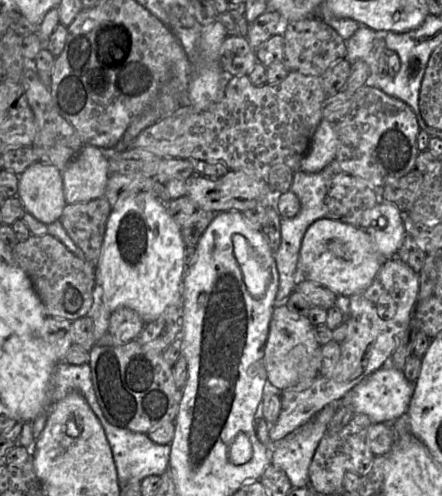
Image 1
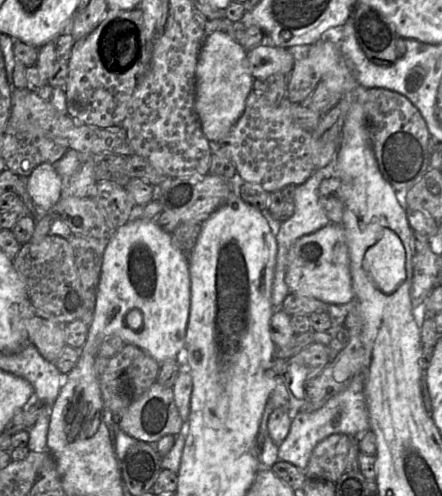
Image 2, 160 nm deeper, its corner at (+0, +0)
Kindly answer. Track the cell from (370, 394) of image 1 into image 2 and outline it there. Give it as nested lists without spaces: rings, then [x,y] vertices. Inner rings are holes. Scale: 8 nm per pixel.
[[[364,372],[355,375],[343,391],[331,397],[320,409],[313,412],[300,412],[294,416],[287,437],[278,446],[279,460],[291,463],[305,473],[314,448],[328,436],[342,433],[350,437],[360,437],[370,430],[364,394],[365,380]]]

